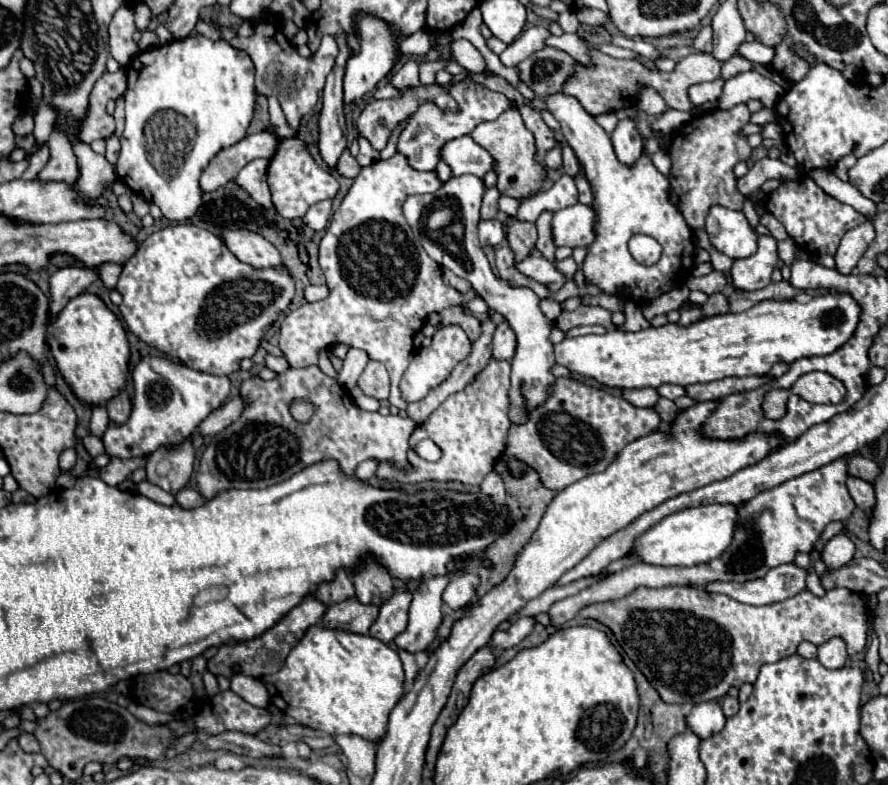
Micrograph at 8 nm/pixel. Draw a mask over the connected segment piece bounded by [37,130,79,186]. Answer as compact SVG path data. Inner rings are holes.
M53 130L47 144L51 148L51 160L39 172L37 178L43 180L43 182L65 182L65 184L73 186L79 172L77 172L75 154L73 154L73 148L71 148L71 142L69 142L67 134L63 134L59 130Z

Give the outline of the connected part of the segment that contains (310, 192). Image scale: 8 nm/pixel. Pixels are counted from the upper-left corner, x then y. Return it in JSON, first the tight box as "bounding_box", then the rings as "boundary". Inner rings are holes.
{"bounding_box":[267,138,339,218],"boundary":[[[297,138],[279,142],[279,148],[267,170],[267,182],[273,196],[273,206],[283,218],[301,218],[313,204],[313,200],[321,202],[327,198],[335,198],[335,194],[339,192],[339,182],[327,170],[315,164],[311,154],[307,152],[307,146]]]}

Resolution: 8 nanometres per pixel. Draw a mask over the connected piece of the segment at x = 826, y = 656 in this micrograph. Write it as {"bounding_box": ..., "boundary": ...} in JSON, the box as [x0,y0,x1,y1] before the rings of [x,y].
{"bounding_box":[817,636,847,668],"boundary":[[[835,636],[831,640],[827,640],[825,644],[819,646],[819,656],[817,660],[825,666],[825,668],[843,668],[845,660],[847,660],[847,652],[845,652],[845,642]]]}

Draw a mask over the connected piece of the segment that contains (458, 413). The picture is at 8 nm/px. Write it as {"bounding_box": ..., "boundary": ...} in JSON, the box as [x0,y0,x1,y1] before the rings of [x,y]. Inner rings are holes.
{"bounding_box":[375,358,511,486],"boundary":[[[491,358],[487,366],[461,390],[451,396],[423,422],[415,428],[409,440],[407,458],[413,466],[413,472],[399,472],[391,464],[379,464],[375,476],[387,482],[401,482],[401,484],[417,484],[425,480],[435,482],[461,482],[467,486],[479,486],[483,478],[495,470],[497,460],[505,452],[507,442],[507,428],[511,426],[507,412],[509,412],[509,372],[511,364],[505,360]],[[431,438],[441,448],[441,458],[437,462],[427,462],[413,450],[417,442]]]}

